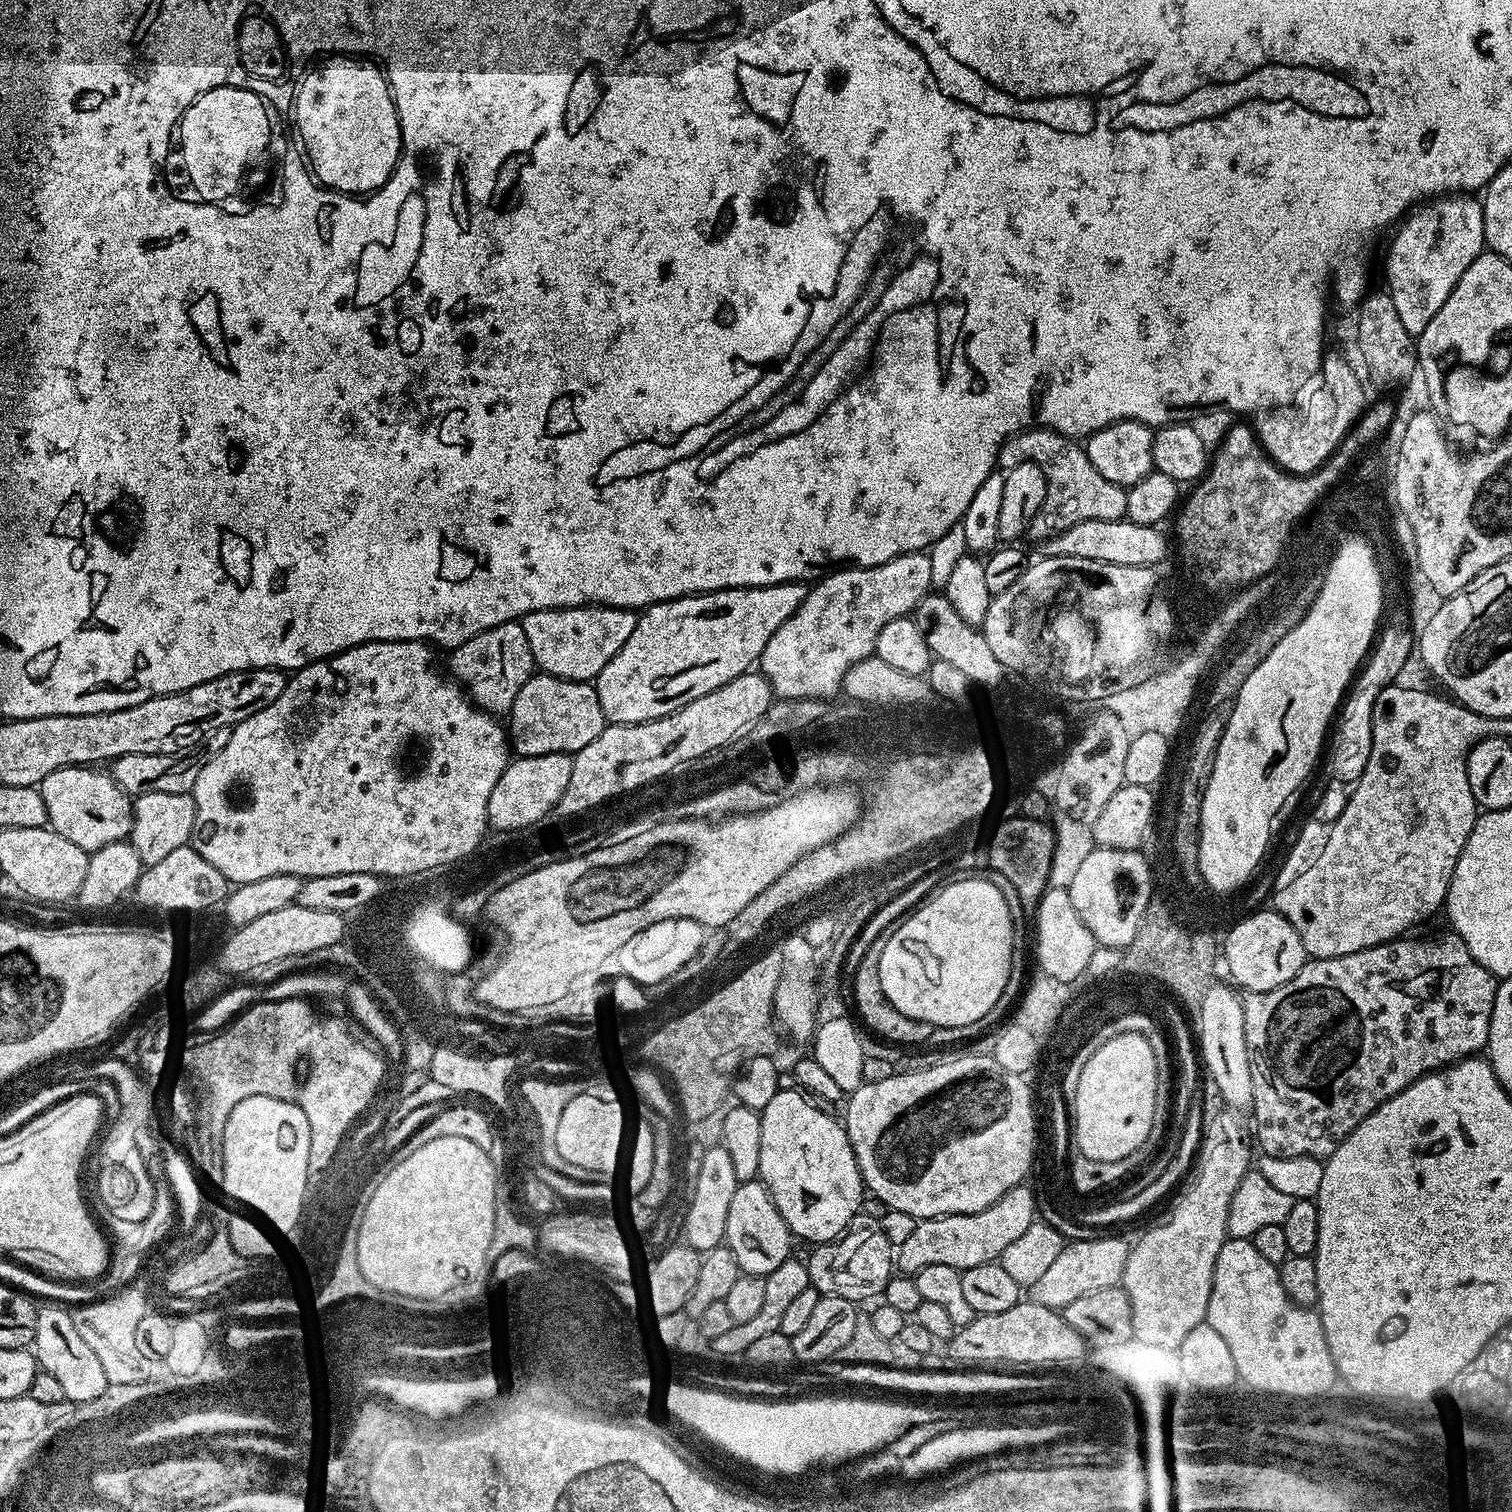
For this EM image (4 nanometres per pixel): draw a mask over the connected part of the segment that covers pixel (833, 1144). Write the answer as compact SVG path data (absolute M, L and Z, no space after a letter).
M778 1091L760 1112L762 1122L762 1154L760 1155L759 1179L762 1181L776 1209L782 1214L786 1226L797 1241L809 1240L809 1245L829 1243L844 1235L844 1231L861 1211L860 1203L866 1197L864 1179L860 1177L860 1167L854 1150L848 1141L848 1132L843 1123L827 1116L820 1108L815 1108L803 1091Z

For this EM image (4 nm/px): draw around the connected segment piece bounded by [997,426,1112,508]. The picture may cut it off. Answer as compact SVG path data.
M1046 426L1025 429L1012 436L1000 448L997 463L1001 469L1007 470L1022 461L1038 464L1046 475L1046 496L1040 508L1048 508L1048 500L1056 500L1056 496L1092 496L1092 492L1100 492L1100 484L1112 484L1094 469L1087 451L1073 437L1068 437Z

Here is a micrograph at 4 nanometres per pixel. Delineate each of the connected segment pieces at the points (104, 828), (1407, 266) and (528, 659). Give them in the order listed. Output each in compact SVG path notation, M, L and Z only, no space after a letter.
M96 766L54 770L38 786L42 802L46 802L48 827L90 854L102 850L102 846L127 841L132 835L133 797L123 792L107 771L100 771L104 770Z
M1449 194L1433 198L1407 213L1406 219L1395 229L1395 232L1396 237L1388 248L1386 290L1394 298L1394 306L1398 310L1398 318L1402 326L1406 326L1406 330L1413 338L1418 338L1422 330L1430 326L1430 318L1434 318L1434 314L1442 310L1442 302L1450 298L1450 294L1458 286L1458 278L1466 274L1466 266L1470 266L1470 262L1474 262L1474 258L1478 258L1481 252L1485 251L1484 206L1472 194Z
M514 620L479 632L474 638L451 649L449 656L452 657L448 660L447 671L456 683L463 687L477 708L493 714L511 713L514 698L518 698L518 690L526 686L536 668L526 630L522 630L520 623Z

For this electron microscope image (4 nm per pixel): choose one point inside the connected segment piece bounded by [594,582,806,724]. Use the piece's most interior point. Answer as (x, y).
(681, 649)

